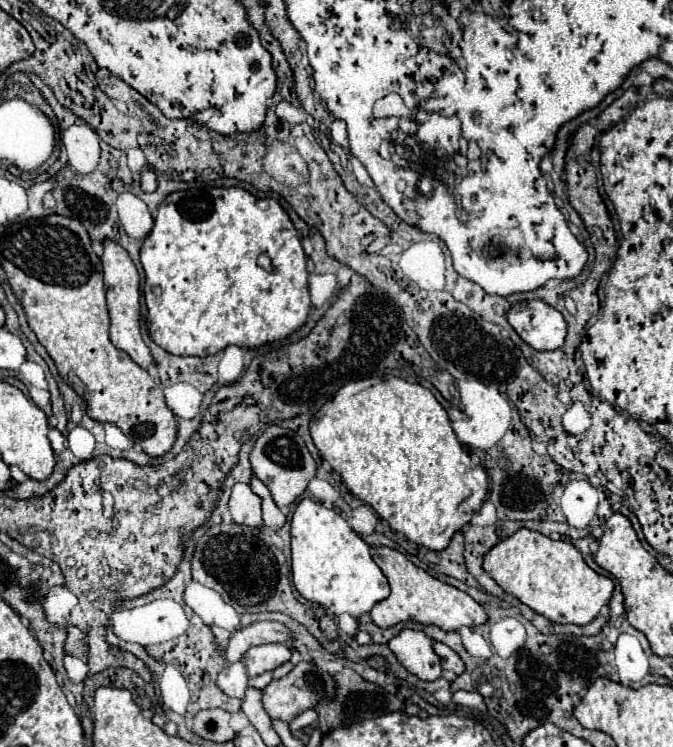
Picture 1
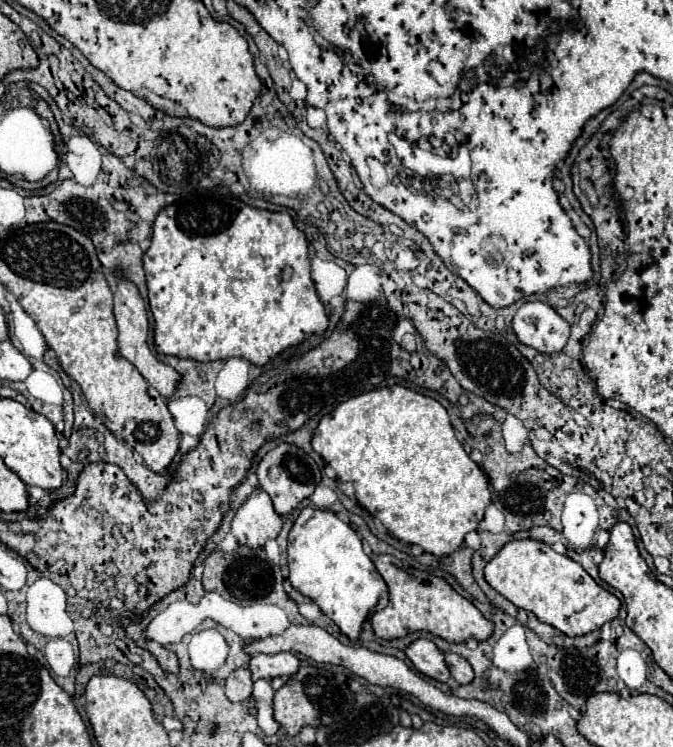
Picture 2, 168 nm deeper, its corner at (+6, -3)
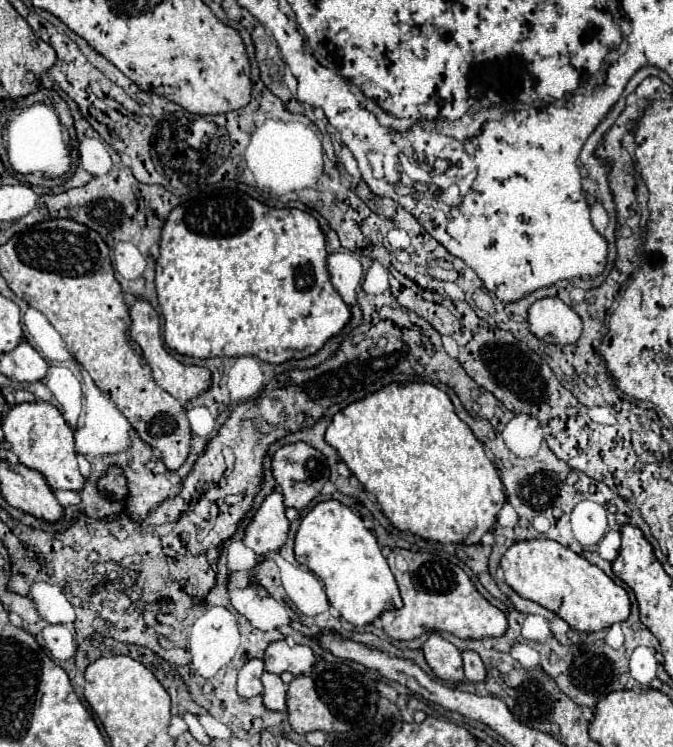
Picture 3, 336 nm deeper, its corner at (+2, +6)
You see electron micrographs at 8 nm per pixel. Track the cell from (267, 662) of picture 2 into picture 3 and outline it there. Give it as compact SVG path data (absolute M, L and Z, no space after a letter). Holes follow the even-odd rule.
M284 640L272 642L264 654L266 672L274 674L282 672L292 672L294 676L310 674L314 662L316 654L312 652L310 646L288 646Z

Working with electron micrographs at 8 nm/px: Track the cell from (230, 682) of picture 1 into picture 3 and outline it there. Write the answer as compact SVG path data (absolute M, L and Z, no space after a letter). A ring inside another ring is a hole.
M260 658L248 660L238 674L238 694L244 698L260 696L264 692L264 686L260 682L262 672L264 672L264 662Z

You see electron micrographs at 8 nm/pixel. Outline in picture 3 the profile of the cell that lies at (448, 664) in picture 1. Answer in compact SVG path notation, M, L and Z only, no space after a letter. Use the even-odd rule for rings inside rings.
M462 652L462 658L464 658L466 680L470 680L470 682L486 680L486 668L482 664L482 658L476 652Z

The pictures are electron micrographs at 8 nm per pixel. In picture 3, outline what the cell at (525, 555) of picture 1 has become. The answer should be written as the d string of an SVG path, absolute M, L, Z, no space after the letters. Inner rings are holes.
M536 538L518 542L504 552L500 566L504 570L506 584L514 592L558 614L574 630L596 632L612 626L614 622L624 622L630 616L628 592L608 578L598 566L554 540Z

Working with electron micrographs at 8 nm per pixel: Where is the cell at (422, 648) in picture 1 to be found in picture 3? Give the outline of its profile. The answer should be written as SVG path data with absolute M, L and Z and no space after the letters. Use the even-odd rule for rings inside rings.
M430 634L430 638L424 642L422 652L426 656L428 666L440 680L450 680L450 682L464 680L460 650L448 640L444 640L440 634Z

